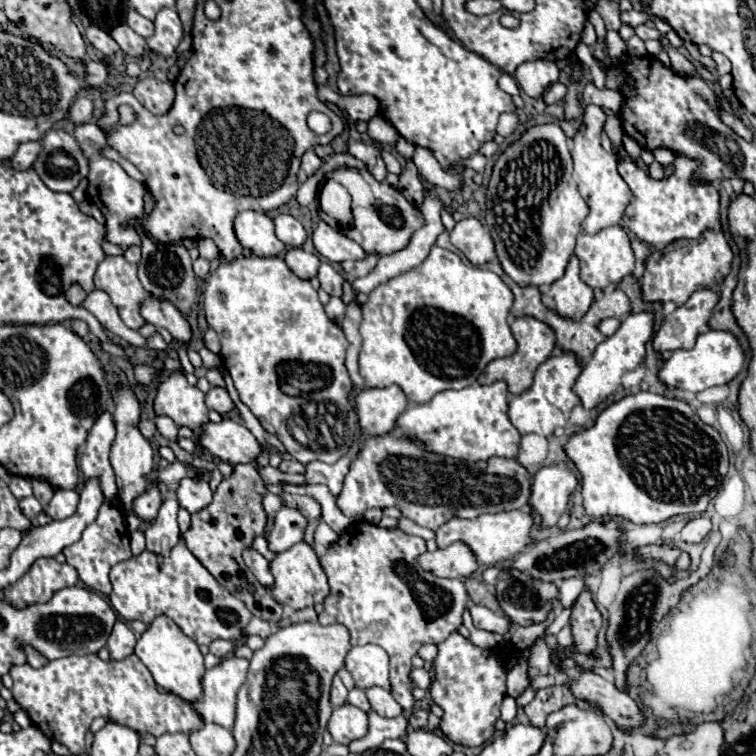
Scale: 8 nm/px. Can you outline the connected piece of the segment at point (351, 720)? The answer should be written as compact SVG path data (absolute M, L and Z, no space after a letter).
M344 703L332 711L328 721L328 729L336 743L348 745L354 739L360 739L368 733L368 713L360 711L358 707Z

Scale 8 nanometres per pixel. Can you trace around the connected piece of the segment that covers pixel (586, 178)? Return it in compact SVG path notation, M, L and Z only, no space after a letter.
M578 97L578 101L580 101L580 107L584 111L584 125L572 137L574 181L578 185L580 195L586 199L586 203L590 207L588 217L582 221L582 229L586 233L594 235L600 229L620 225L622 213L624 213L626 205L632 201L632 191L628 191L628 185L624 183L624 179L616 171L616 159L610 153L606 153L600 145L600 133L604 129L606 115L602 113L602 109L598 105L584 105L582 97Z

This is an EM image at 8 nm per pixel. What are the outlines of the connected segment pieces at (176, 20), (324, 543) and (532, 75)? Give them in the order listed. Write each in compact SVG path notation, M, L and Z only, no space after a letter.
M162 9L156 15L156 31L152 37L148 37L148 47L154 49L158 55L174 57L176 47L182 39L182 21L176 13L176 9Z
M318 519L318 527L314 531L315 551L319 557L322 557L328 551L328 545L332 545L338 539L338 533L334 533L328 525L324 525L322 519Z
M540 59L540 61L526 61L526 63L522 63L516 69L514 79L516 79L516 83L522 87L522 91L526 95L540 97L546 91L548 85L558 81L558 73L560 73L560 69L556 67L554 61Z

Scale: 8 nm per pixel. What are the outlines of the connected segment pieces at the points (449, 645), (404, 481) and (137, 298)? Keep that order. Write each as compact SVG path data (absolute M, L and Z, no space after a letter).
M454 631L446 641L438 645L438 655L434 659L434 679L430 685L430 695L436 705L442 707L444 715L440 719L442 733L460 745L480 747L496 733L496 721L500 719L500 703L506 695L506 673L504 663L506 647L482 649L470 639Z
M388 433L388 435L372 435L364 441L362 449L358 451L344 479L344 489L338 495L338 507L348 517L364 515L364 511L370 507L380 507L380 509L396 507L402 513L402 517L408 517L422 527L436 529L454 517L472 519L482 513L500 513L500 511L520 509L528 503L528 497L530 497L530 473L516 459L492 457L486 463L486 469L480 469L476 463L452 459L446 455L436 455L428 451L426 445L420 443L418 439L406 437L402 433Z
M106 257L94 275L96 289L102 289L110 295L116 305L122 321L130 329L140 329L146 321L140 315L140 307L144 299L156 299L138 281L136 265L126 261L124 257Z

